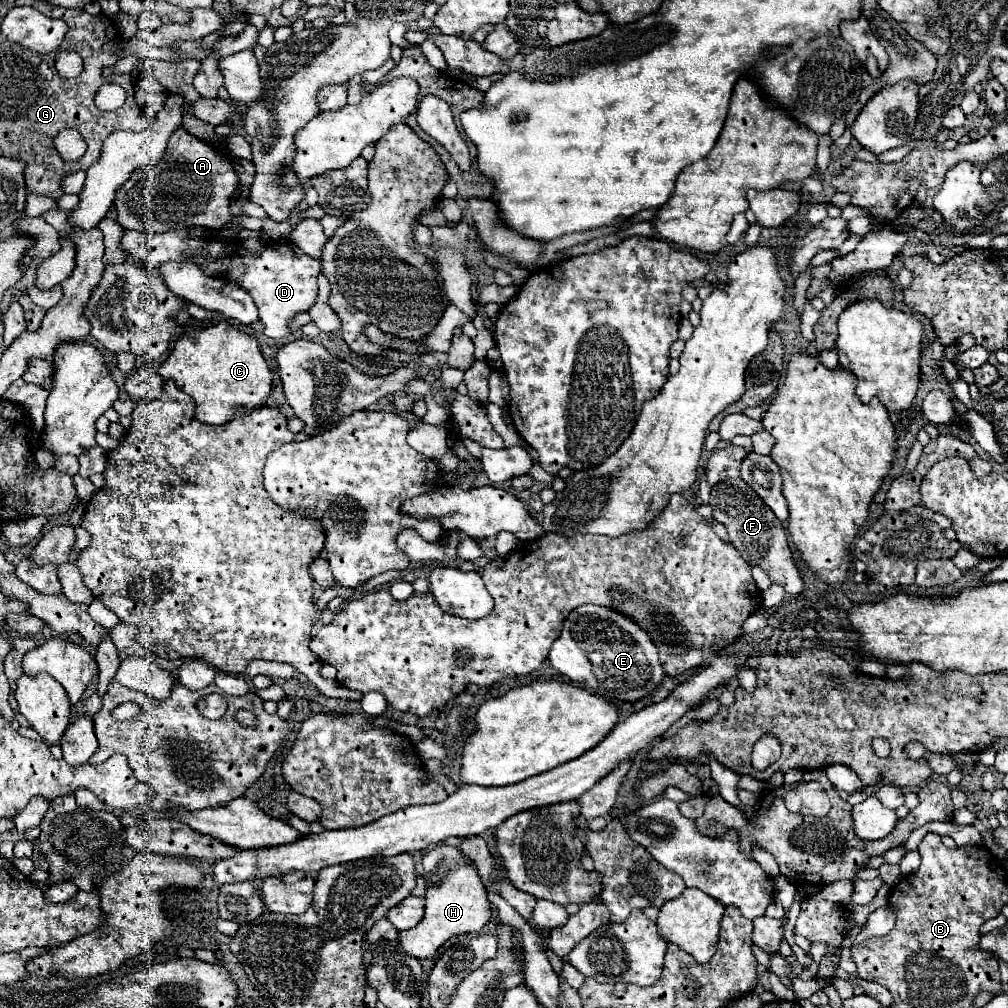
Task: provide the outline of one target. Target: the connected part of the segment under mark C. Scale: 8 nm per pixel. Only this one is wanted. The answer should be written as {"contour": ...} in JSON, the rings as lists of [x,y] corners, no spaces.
{"contour":[[[218,322],[178,338],[158,374],[164,382],[172,380],[180,390],[190,394],[196,402],[198,418],[208,424],[224,424],[240,412],[264,406],[272,388],[272,376],[258,342],[228,322]]]}

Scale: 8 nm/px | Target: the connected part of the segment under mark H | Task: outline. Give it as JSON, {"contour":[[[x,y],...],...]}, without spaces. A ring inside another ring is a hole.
{"contour":[[[438,844],[422,856],[422,866],[426,872],[424,880],[428,886],[426,914],[418,926],[398,934],[398,940],[404,946],[406,954],[418,960],[432,958],[436,950],[456,934],[480,932],[492,918],[492,906],[488,900],[488,892],[480,880],[478,868],[460,848]]]}

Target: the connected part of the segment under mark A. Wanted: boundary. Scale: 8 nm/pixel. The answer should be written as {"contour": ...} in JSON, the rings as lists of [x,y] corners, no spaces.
{"contour":[[[180,126],[172,132],[162,160],[156,166],[144,166],[132,172],[118,188],[114,208],[122,228],[134,228],[148,234],[194,226],[220,230],[232,220],[230,202],[238,186],[240,178],[234,160],[220,148],[202,142]]]}

